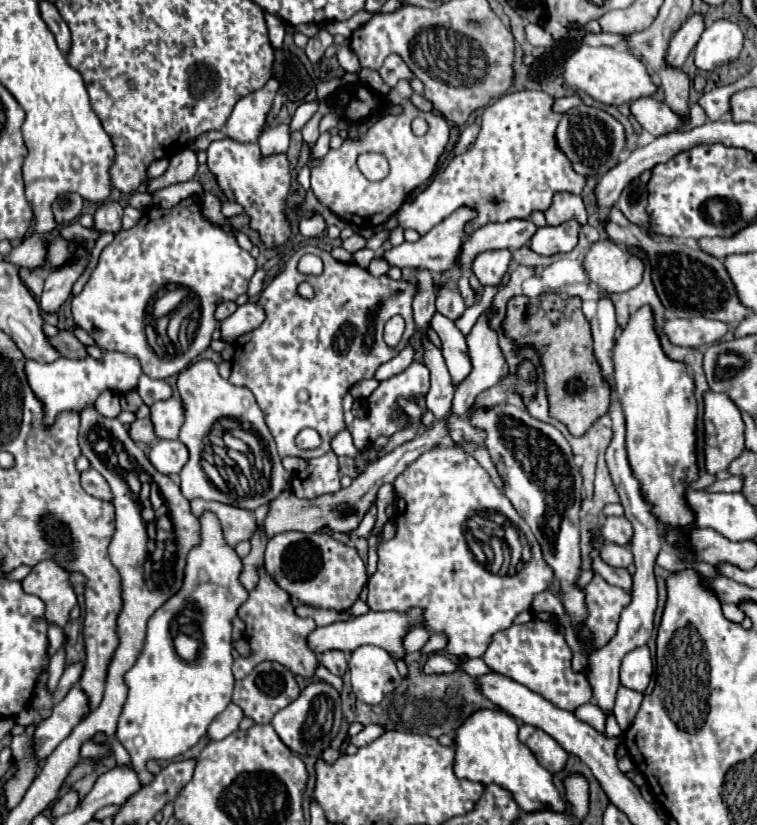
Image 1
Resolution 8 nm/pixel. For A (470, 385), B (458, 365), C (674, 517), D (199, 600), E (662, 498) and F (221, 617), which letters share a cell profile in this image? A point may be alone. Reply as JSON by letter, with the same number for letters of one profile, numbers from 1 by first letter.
{"A":1,"B":2,"C":3,"D":4,"E":3,"F":4}

